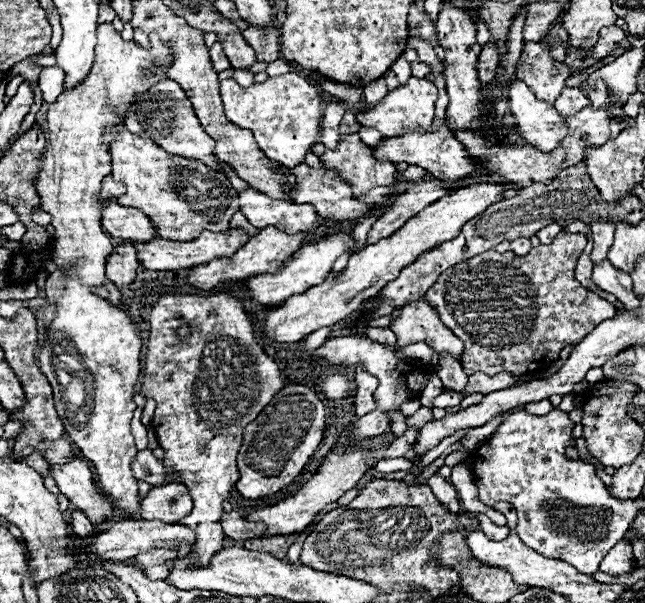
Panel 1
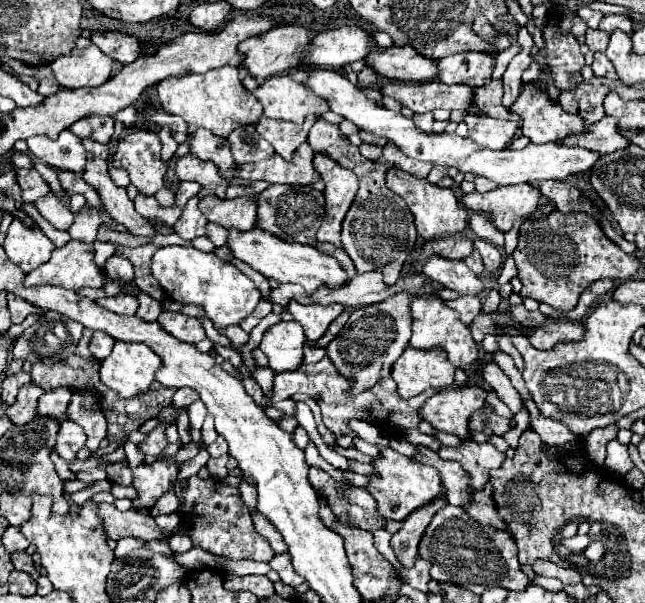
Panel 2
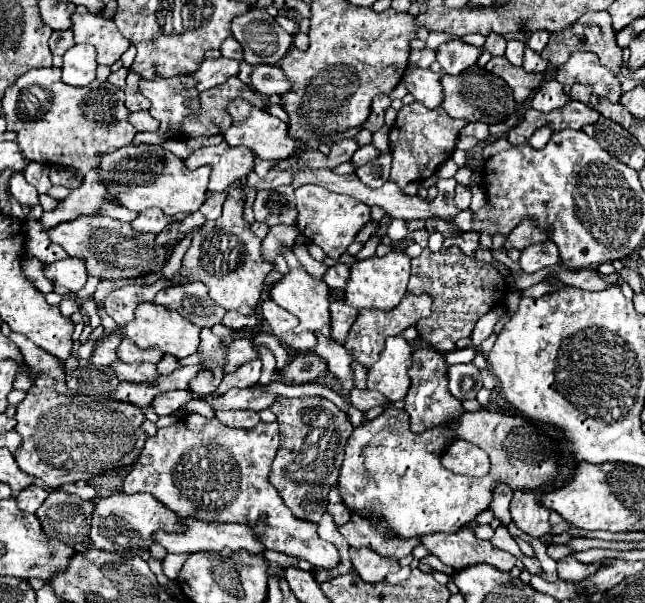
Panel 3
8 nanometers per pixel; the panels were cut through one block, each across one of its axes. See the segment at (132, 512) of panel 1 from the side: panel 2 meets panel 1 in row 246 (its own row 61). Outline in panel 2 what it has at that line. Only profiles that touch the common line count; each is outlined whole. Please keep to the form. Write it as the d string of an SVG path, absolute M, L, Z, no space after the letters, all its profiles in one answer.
M90 44L86 50L74 48L70 54L56 58L50 68L64 88L82 88L82 86L102 86L110 78L112 58L106 58L98 46Z

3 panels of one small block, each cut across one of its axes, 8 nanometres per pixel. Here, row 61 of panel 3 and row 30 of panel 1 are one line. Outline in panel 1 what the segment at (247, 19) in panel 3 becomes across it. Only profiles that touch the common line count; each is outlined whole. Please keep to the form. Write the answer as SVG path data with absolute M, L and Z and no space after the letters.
M250 24L248 30L242 32L244 40L256 50L258 62L274 62L280 58L280 28L278 26L256 26Z

